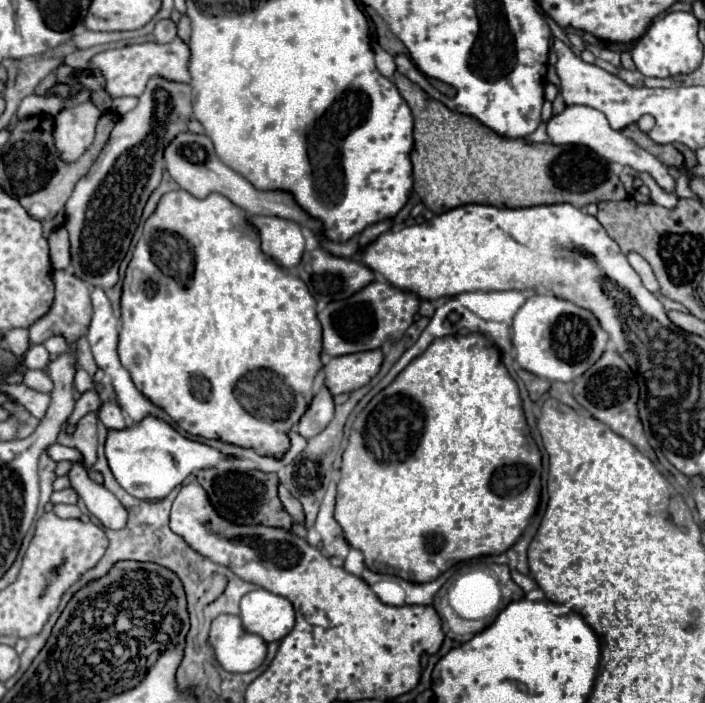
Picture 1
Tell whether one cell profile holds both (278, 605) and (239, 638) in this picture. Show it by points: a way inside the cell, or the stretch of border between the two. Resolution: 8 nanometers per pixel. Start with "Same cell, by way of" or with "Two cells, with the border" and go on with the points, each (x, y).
Two cells, with the border (242, 620), (242, 624), (248, 632), (253, 632), (254, 634), (261, 636), (267, 643)

